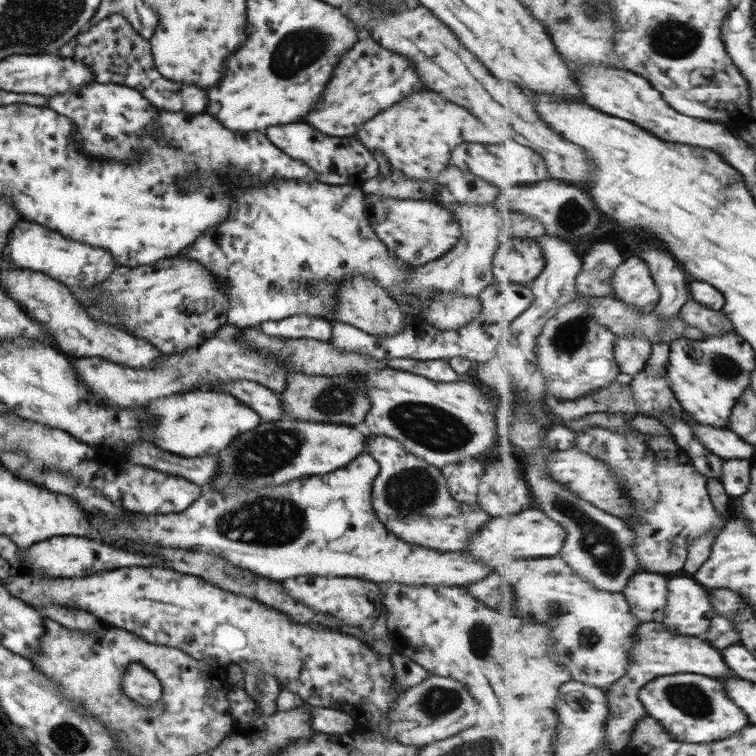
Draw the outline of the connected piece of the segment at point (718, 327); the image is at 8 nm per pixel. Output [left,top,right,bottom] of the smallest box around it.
[680,298,735,335]

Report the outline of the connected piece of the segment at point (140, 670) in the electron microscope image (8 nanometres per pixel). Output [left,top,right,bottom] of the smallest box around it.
[120,664,161,706]

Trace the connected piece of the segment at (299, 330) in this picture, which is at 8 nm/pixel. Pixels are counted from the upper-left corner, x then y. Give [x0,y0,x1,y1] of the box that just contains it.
[255,316,332,341]

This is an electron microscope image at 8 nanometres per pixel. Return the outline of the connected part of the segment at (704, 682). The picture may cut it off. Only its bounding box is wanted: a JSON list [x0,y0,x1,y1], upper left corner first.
[640,673,753,743]

